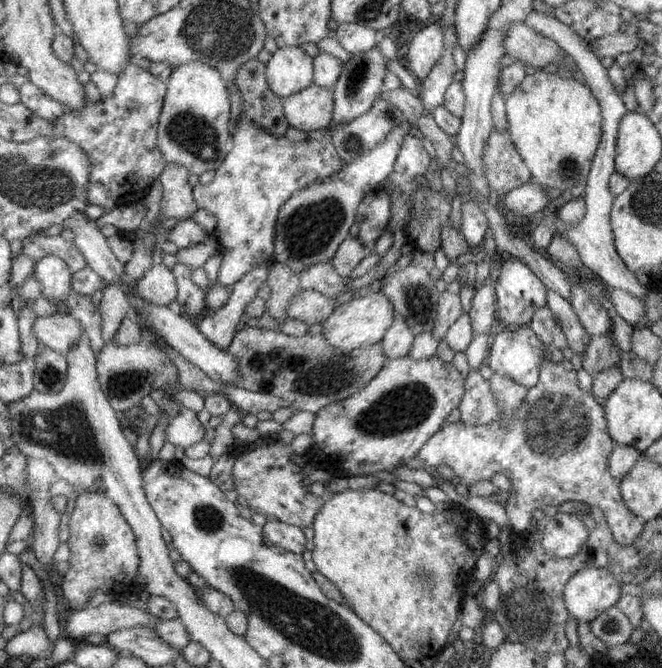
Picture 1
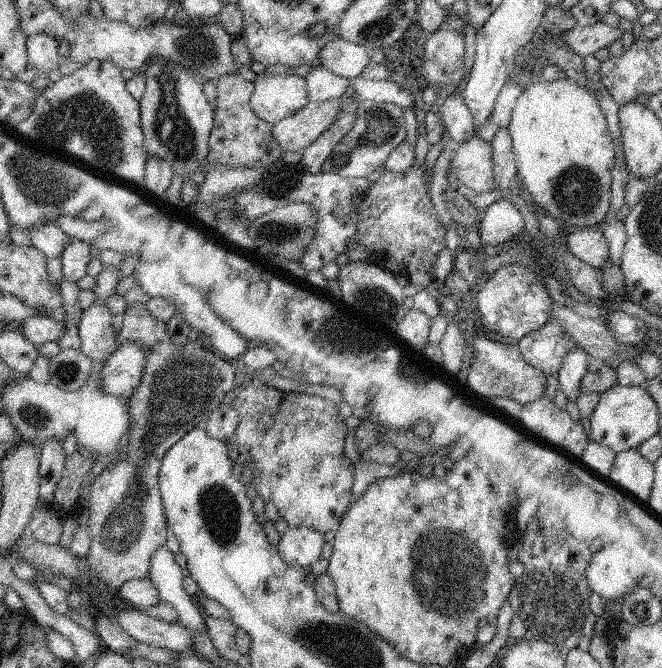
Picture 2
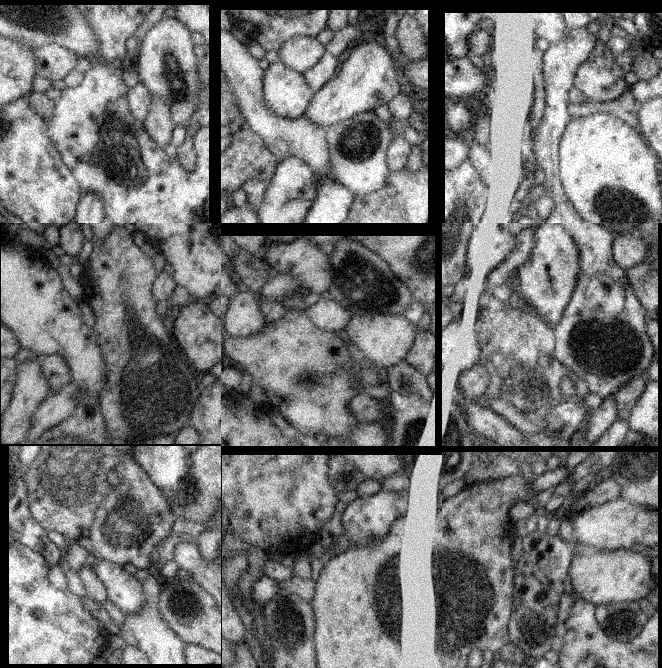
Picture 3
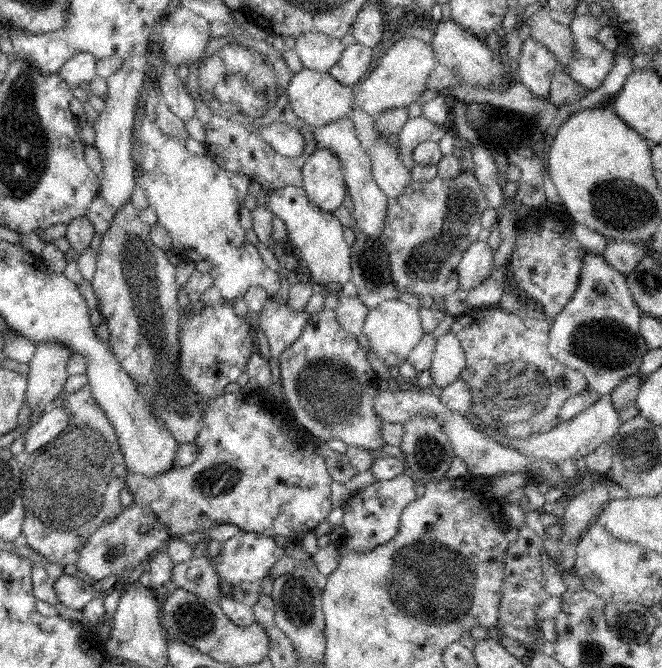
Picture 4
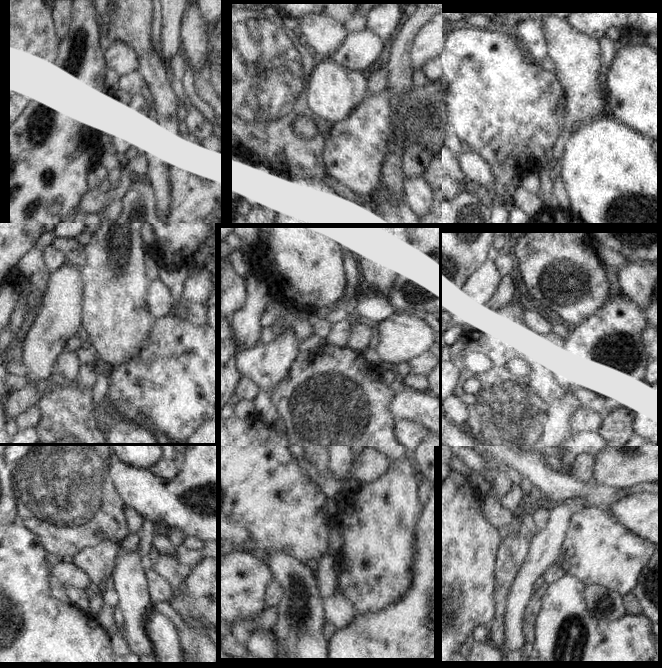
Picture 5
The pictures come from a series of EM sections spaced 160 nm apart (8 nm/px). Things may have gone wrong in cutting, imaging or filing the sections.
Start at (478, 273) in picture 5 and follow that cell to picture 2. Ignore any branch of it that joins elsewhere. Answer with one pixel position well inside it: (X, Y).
(502, 220)

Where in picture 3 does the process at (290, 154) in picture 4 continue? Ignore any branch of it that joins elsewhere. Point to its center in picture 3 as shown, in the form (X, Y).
(144, 192)

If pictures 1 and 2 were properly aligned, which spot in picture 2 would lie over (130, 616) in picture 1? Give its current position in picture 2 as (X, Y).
(136, 625)

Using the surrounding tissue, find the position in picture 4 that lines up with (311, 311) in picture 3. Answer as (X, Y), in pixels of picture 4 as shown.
(331, 305)

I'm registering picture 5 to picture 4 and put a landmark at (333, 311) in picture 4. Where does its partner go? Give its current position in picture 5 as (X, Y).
(330, 329)

